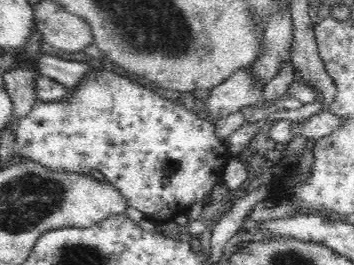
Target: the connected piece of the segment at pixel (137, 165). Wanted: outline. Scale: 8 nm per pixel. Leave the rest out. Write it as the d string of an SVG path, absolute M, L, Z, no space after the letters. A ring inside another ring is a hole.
M92 68L92 72L88 73L88 78L84 79L83 83L79 83L77 90L71 91L71 96L61 102L42 102L38 101L31 109L31 112L20 119L18 130L16 131L16 144L17 149L23 153L30 160L42 163L49 170L59 172L64 170L69 174L87 174L91 170L98 170L105 176L106 180L116 187L116 190L123 194L128 201L128 204L137 208L141 212L144 212L146 216L156 219L165 219L173 221L177 214L186 214L189 208L195 204L201 202L201 198L205 198L209 192L212 192L212 188L221 180L223 176L224 168L228 160L228 144L222 142L216 134L215 124L211 124L203 117L198 116L195 111L187 110L183 105L175 104L171 99L163 98L154 92L153 90L144 88L143 86L133 82L126 76L119 76L113 72L106 72L102 68Z

